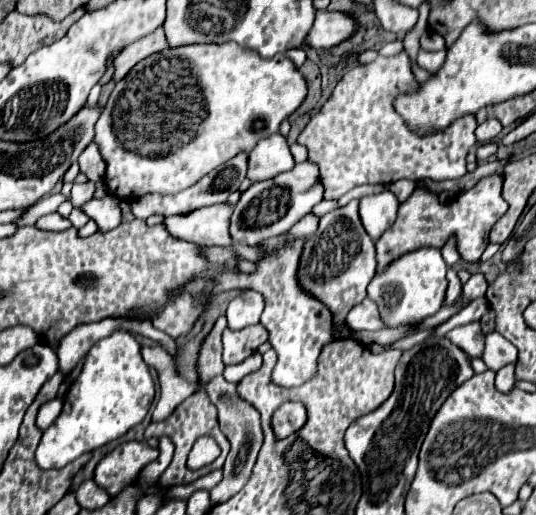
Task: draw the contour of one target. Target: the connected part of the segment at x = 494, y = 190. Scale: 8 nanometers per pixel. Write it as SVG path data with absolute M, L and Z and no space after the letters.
M492 174L488 178L482 178L474 188L462 192L456 196L448 206L442 206L438 202L438 196L430 192L428 188L416 188L406 202L400 204L396 224L388 228L376 242L376 260L378 260L378 270L382 270L386 264L390 264L394 258L418 250L422 246L436 246L442 248L442 244L450 238L456 236L458 248L462 250L462 260L476 262L480 260L486 244L488 244L488 234L494 222L506 212L508 204L502 198L503 179L498 174Z

